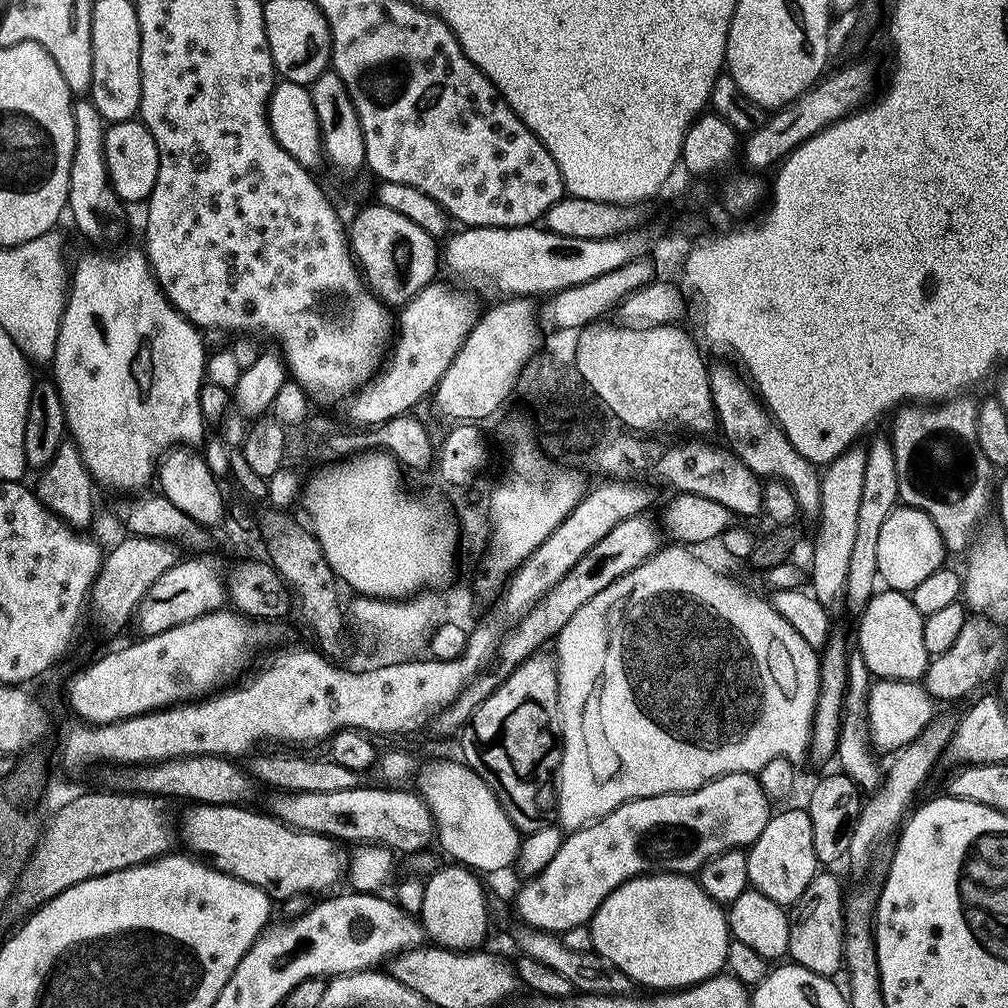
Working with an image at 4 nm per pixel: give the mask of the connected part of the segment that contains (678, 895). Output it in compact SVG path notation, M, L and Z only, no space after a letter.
M654 872L636 876L618 886L598 906L590 921L592 946L618 970L628 975L629 981L645 984L648 990L679 990L691 988L717 975L726 965L728 918L725 909L702 890L699 879L679 872Z

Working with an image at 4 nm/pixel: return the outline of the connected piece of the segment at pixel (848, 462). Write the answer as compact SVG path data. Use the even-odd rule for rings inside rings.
M856 444L832 460L821 473L821 510L816 524L818 538L812 556L813 572L810 590L815 599L822 602L824 608L830 612L835 612L836 609L839 611L843 607L850 553L858 527L858 511L862 500L866 462L866 450Z

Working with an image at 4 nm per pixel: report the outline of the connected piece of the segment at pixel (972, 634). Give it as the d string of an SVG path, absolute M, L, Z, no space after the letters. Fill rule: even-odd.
M983 618L965 619L962 634L942 654L931 657L928 668L924 672L923 685L925 691L930 693L937 702L943 700L960 700L968 696L979 684L984 684L988 679L995 677L1000 669L1005 667L1004 636L994 624Z

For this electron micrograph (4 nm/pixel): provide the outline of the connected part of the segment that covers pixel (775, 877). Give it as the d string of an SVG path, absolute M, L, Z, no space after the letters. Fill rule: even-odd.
M803 807L784 808L773 811L766 822L766 830L747 849L748 882L755 891L766 894L770 902L785 906L796 903L798 898L810 886L810 878L818 871L814 854L814 834L810 834L810 818Z

